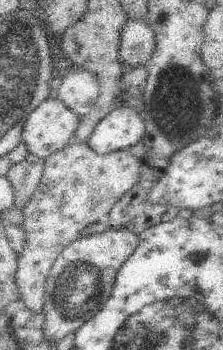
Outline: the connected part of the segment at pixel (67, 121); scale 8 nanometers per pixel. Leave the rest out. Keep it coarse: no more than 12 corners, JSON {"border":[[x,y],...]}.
{"border":[[47,98],[20,141],[43,161],[69,145],[80,124]]}

